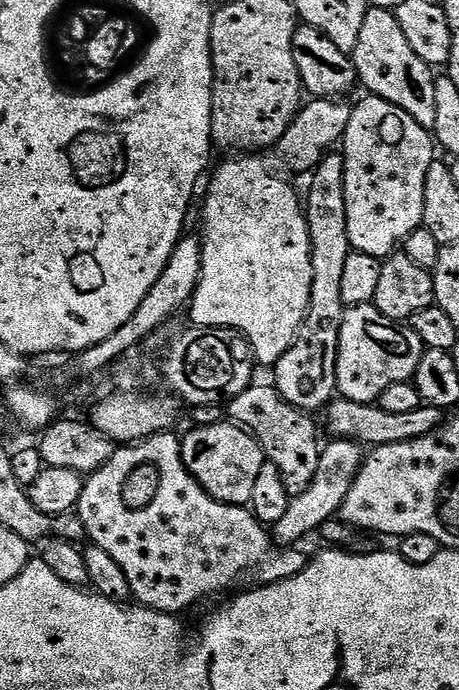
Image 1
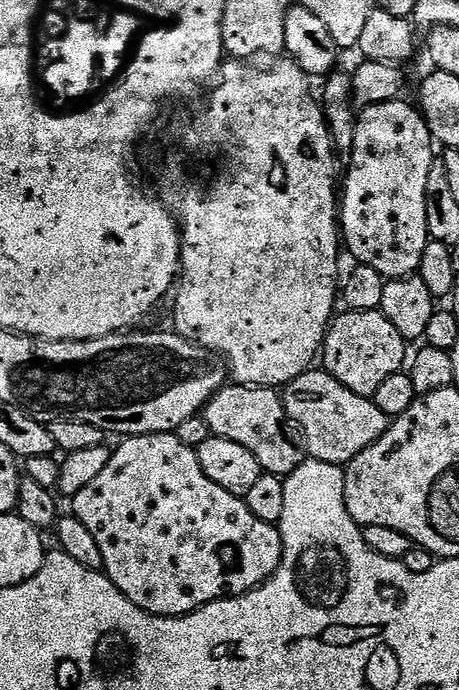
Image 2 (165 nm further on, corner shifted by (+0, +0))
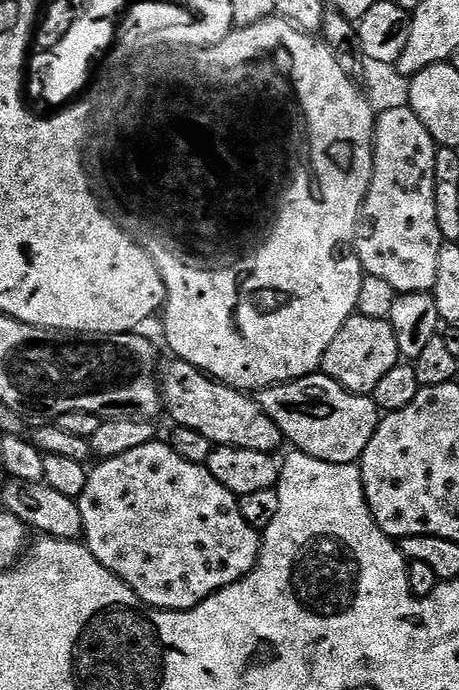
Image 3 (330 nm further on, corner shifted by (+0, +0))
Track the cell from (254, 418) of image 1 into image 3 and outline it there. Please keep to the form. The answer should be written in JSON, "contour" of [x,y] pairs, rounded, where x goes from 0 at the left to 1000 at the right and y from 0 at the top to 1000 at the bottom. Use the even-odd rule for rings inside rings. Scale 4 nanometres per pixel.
{"contour":[[[368,520],[368,528],[346,535],[344,549],[349,554],[349,572],[355,590],[362,593],[362,603],[377,610],[377,616],[431,623],[431,629],[449,629],[466,646],[481,649],[525,649],[527,652],[562,652],[564,655],[599,657],[608,643],[621,642],[619,630],[595,607],[577,594],[564,588],[558,577],[542,570],[525,568],[519,562],[505,562],[497,557],[481,557],[475,551],[464,551],[447,539],[434,539],[423,530],[414,530],[403,522]]]}

